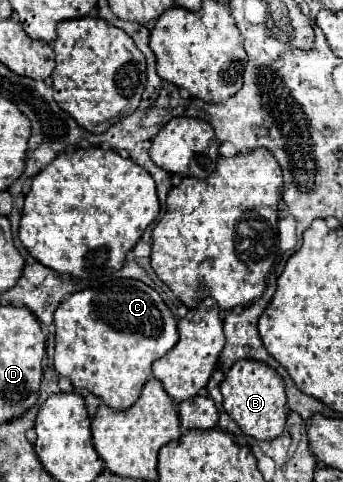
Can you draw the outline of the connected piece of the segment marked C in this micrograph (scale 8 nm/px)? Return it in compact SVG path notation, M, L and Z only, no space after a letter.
M112 280L108 286L82 290L66 298L54 312L54 368L70 378L76 390L98 396L112 410L130 408L152 376L152 362L176 342L176 318L156 290L140 280Z

